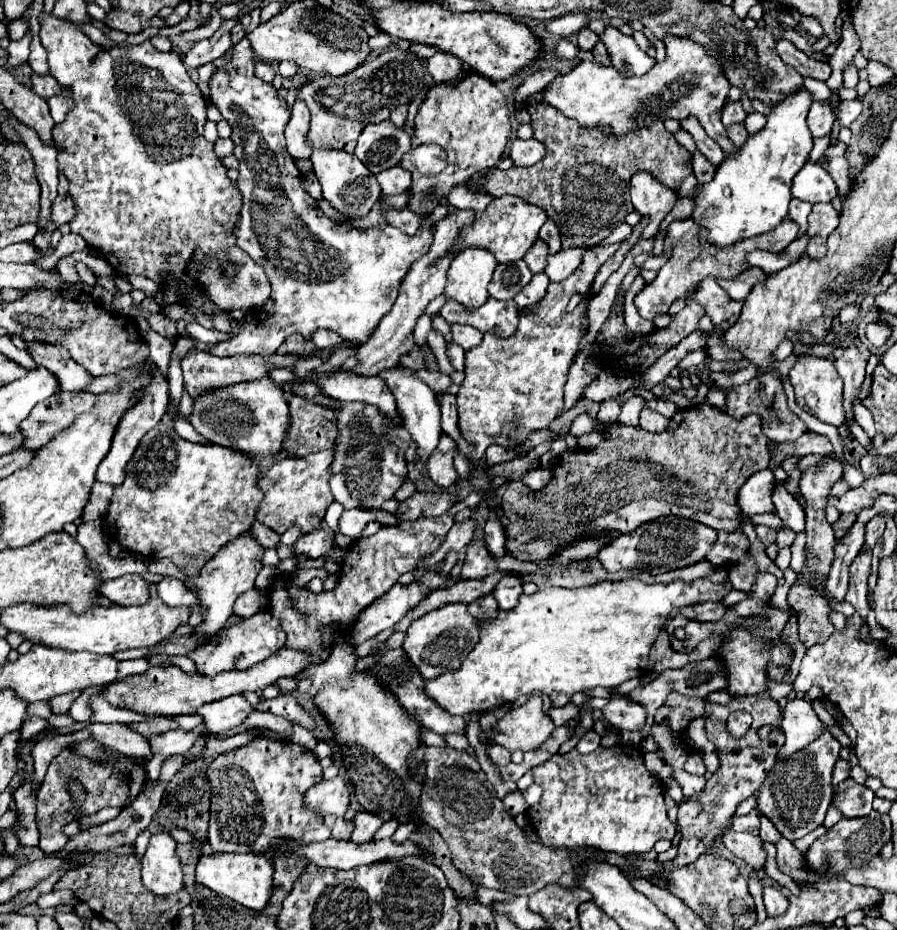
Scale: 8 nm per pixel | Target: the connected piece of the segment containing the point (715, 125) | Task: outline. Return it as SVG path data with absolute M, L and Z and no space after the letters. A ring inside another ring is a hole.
M670 37L668 39L668 57L662 63L656 63L648 73L640 75L640 77L622 77L614 67L602 67L596 65L592 61L580 61L578 65L574 65L568 73L560 73L546 89L544 89L544 101L552 107L556 107L564 117L568 119L576 119L580 123L580 127L592 129L592 127L610 127L614 135L624 135L624 131L638 131L640 127L646 127L646 119L648 125L654 123L658 117L662 119L688 119L690 115L696 117L700 121L700 125L706 129L706 133L724 149L726 155L736 155L736 151L740 149L740 145L732 143L728 137L728 129L722 125L720 115L722 115L722 105L728 97L728 79L724 77L722 69L716 67L718 63L714 59L710 59L706 55L706 51L690 41L690 39L678 39L678 37Z

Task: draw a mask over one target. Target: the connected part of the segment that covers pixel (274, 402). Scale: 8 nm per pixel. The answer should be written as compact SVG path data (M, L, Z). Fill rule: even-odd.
M256 379L222 387L212 395L204 395L194 401L190 423L200 435L216 445L250 457L274 457L282 451L284 439L288 439L290 409L280 385L276 385L272 379Z

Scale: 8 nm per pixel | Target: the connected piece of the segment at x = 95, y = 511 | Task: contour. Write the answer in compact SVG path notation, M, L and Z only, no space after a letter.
M96 481L92 485L92 491L90 491L90 501L84 509L84 515L82 515L82 521L96 521L96 519L102 519L108 511L108 501L112 497L112 485L106 485L106 483L100 483Z

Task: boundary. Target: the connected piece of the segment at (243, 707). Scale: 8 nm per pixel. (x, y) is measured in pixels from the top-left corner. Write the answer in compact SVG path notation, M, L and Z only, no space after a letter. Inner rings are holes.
M232 695L228 699L208 703L200 707L196 713L204 717L204 723L212 733L222 733L240 727L252 713L252 709L254 707L242 695Z

